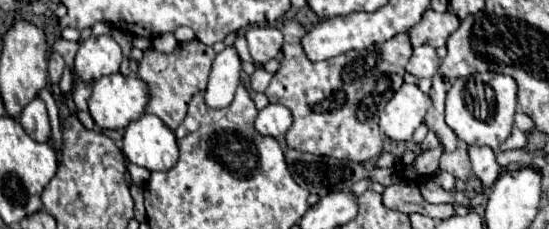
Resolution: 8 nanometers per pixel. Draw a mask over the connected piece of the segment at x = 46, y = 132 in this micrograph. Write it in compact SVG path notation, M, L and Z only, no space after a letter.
M35 97L31 103L27 103L17 121L25 127L25 131L37 139L37 141L47 141L51 137L51 125L49 125L49 115L45 109L45 103L41 97Z

